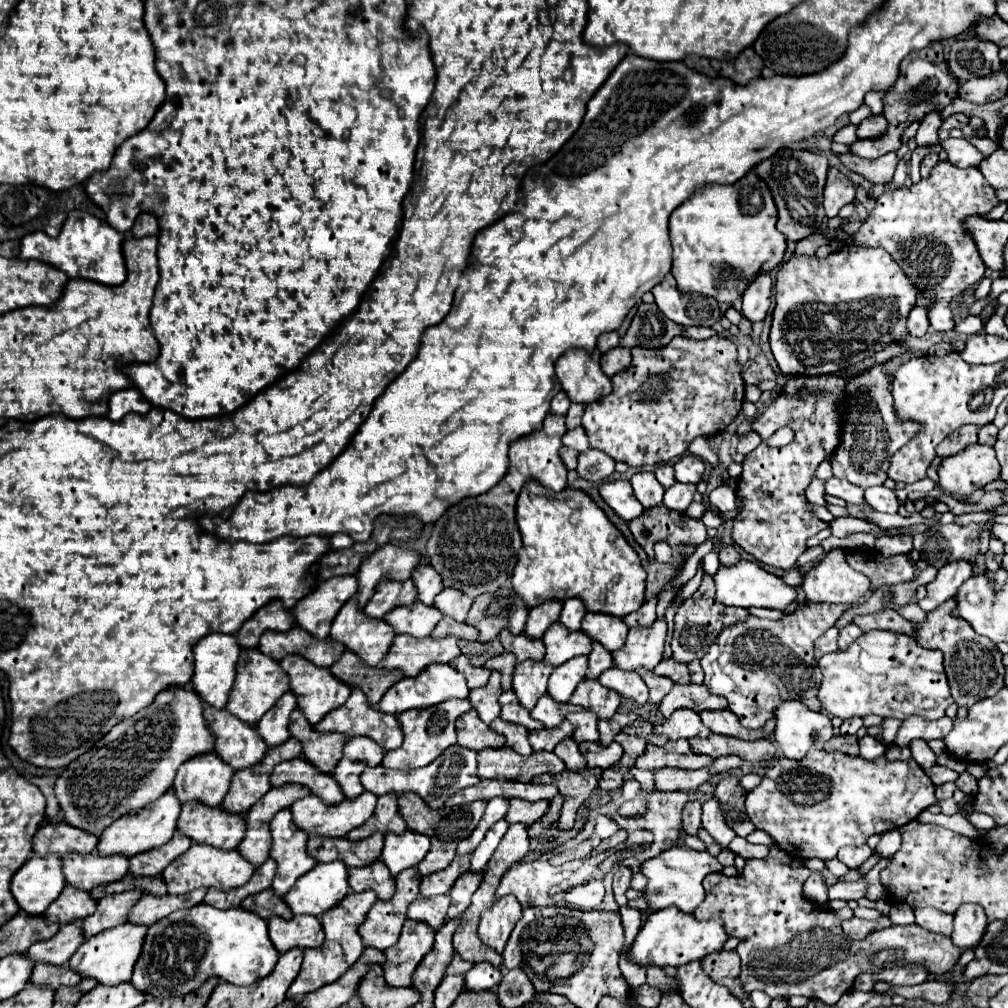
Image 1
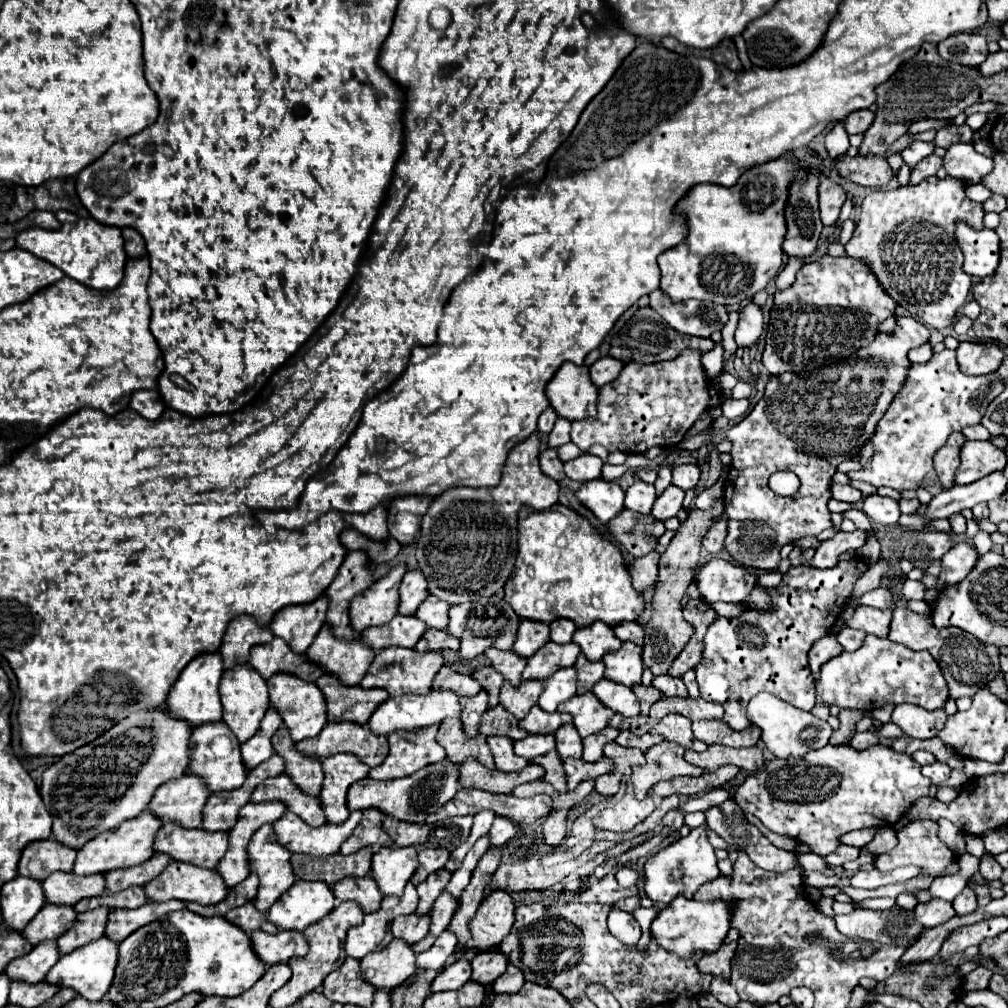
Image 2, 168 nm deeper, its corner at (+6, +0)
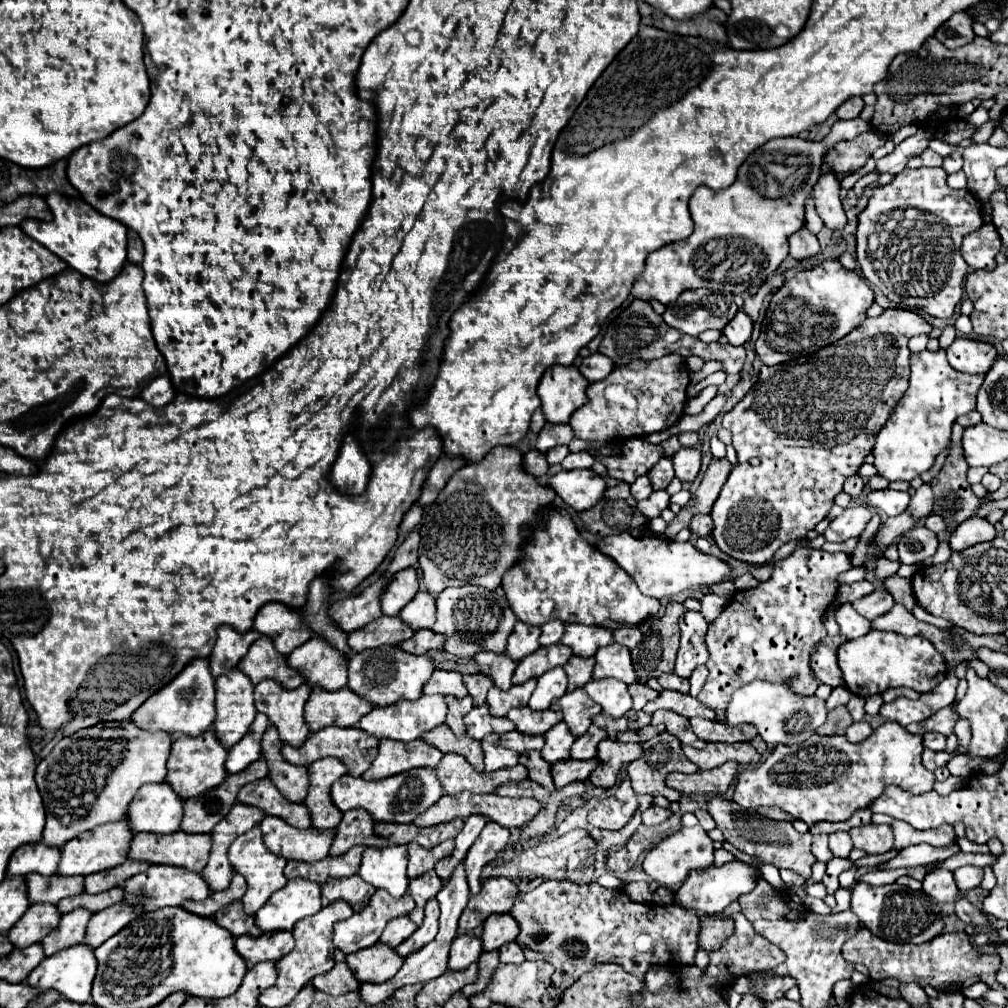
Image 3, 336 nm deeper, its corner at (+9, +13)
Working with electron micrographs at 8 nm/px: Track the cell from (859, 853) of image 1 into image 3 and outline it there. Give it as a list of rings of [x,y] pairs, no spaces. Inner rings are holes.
[[[835,831],[829,835],[829,849],[835,857],[849,857],[851,849],[853,849],[853,841],[851,835],[845,831]]]

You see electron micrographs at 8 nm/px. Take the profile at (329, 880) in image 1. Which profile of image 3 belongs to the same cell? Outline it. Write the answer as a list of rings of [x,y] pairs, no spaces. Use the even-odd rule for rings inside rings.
[[[295,877],[283,889],[275,891],[269,903],[255,913],[255,923],[265,933],[277,929],[291,931],[299,919],[315,915],[321,907],[321,885]]]

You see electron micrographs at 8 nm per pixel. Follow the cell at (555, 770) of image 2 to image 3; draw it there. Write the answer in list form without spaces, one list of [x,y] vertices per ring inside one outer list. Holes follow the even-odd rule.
[[[525,751],[519,757],[519,763],[529,767],[529,779],[537,781],[539,785],[547,787],[549,791],[555,791],[553,777],[551,777],[551,763],[547,763],[539,751]]]

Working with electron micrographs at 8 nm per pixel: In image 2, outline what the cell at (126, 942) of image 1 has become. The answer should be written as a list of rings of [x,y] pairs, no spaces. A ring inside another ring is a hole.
[[[104,936],[66,956],[60,956],[60,960],[46,974],[46,982],[60,984],[60,988],[72,988],[78,992],[78,996],[86,1000],[102,1000],[112,984],[116,962],[118,962],[118,944],[114,944]]]

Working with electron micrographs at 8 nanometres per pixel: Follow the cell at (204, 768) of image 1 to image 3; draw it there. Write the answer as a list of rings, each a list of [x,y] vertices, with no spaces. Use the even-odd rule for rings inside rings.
[[[147,783],[131,801],[127,817],[131,819],[133,833],[175,833],[183,819],[183,799],[169,783]]]

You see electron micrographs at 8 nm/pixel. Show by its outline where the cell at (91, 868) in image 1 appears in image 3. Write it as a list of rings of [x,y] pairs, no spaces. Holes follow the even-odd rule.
[[[29,873],[27,877],[27,889],[31,903],[57,903],[63,897],[73,897],[83,893],[85,879],[81,875],[65,877],[65,875],[39,875]]]

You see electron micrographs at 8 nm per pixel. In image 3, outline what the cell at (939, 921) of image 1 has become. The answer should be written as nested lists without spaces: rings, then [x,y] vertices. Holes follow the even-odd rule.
[[[935,869],[923,879],[923,893],[937,903],[953,903],[959,897],[953,873],[947,869]]]

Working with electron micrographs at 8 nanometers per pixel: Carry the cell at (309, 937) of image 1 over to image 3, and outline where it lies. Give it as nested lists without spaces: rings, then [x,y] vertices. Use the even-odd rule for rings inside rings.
[[[269,931],[263,933],[261,937],[251,937],[251,935],[241,935],[235,941],[235,949],[251,963],[259,961],[277,961],[285,953],[289,953],[295,947],[295,939],[291,931]]]

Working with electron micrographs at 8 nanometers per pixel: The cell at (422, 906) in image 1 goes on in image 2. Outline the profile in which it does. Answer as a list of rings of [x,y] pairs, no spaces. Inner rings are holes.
[[[416,914],[398,916],[392,924],[392,934],[394,938],[406,940],[406,944],[416,944],[428,934],[428,926],[430,926],[430,916],[416,916]]]

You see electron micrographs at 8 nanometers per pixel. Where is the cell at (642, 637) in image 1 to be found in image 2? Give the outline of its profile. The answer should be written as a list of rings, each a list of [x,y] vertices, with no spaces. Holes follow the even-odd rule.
[[[624,642],[622,648],[614,654],[606,654],[602,658],[602,662],[606,664],[606,672],[604,678],[624,684],[624,686],[634,686],[642,682],[642,648],[632,644],[632,642]]]

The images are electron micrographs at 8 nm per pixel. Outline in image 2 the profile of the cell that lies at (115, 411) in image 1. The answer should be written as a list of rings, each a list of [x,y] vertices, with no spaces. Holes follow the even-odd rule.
[[[140,390],[140,392],[132,394],[130,408],[134,408],[140,416],[144,416],[148,420],[156,420],[162,416],[166,404],[158,390]]]

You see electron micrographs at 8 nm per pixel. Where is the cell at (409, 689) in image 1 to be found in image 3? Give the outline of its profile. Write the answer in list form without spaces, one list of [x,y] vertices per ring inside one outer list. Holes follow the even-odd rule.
[[[421,695],[421,699],[415,699],[415,701],[399,699],[393,705],[373,707],[367,715],[363,715],[363,719],[359,721],[359,727],[377,739],[387,737],[387,739],[397,739],[407,743],[421,737],[425,731],[445,723],[445,715],[447,715],[447,703],[443,695]]]

